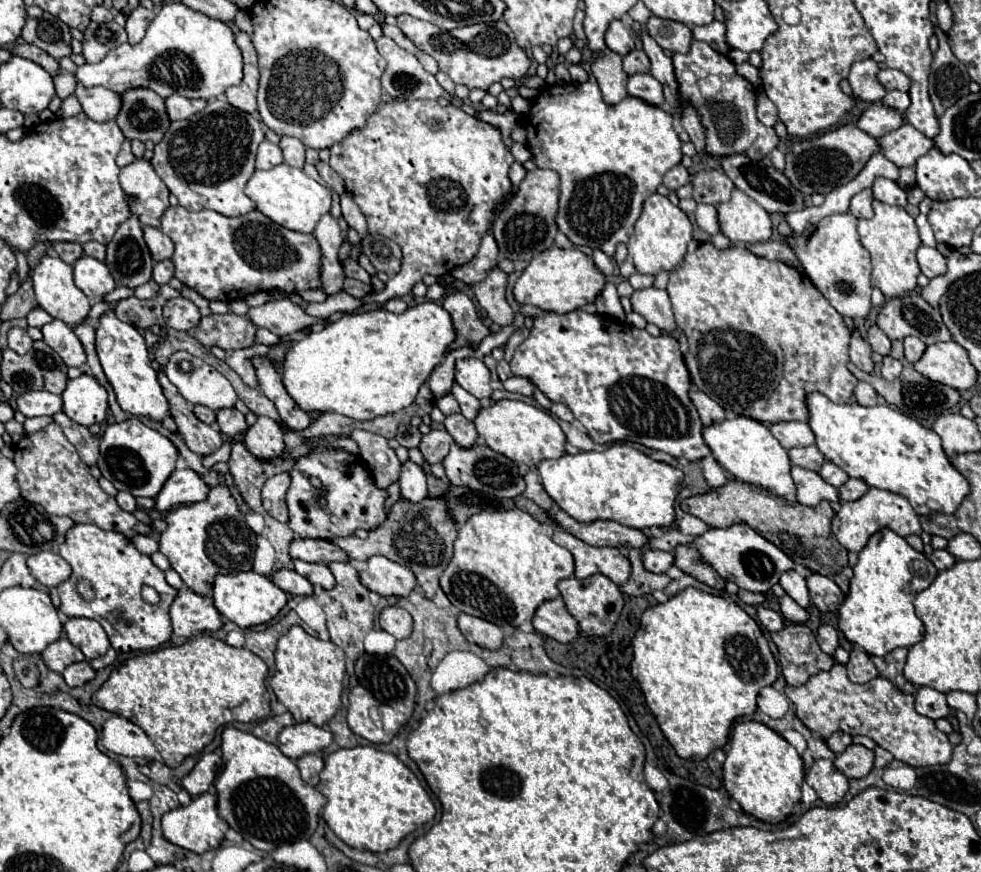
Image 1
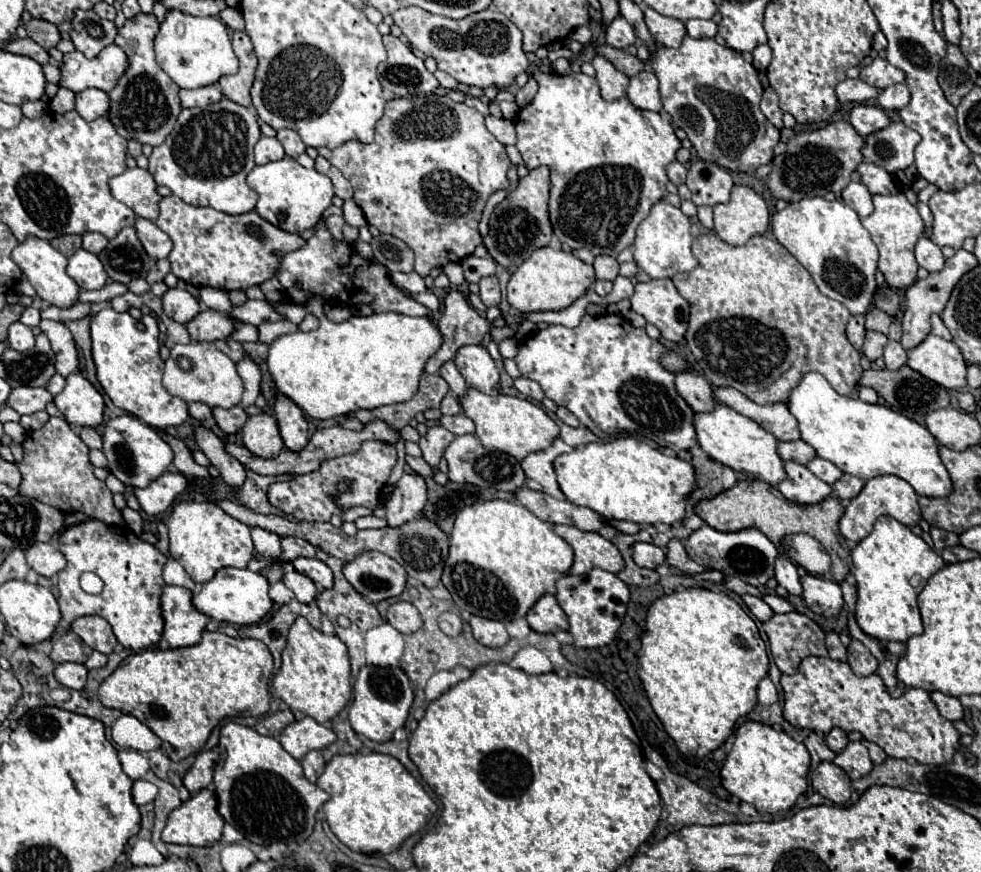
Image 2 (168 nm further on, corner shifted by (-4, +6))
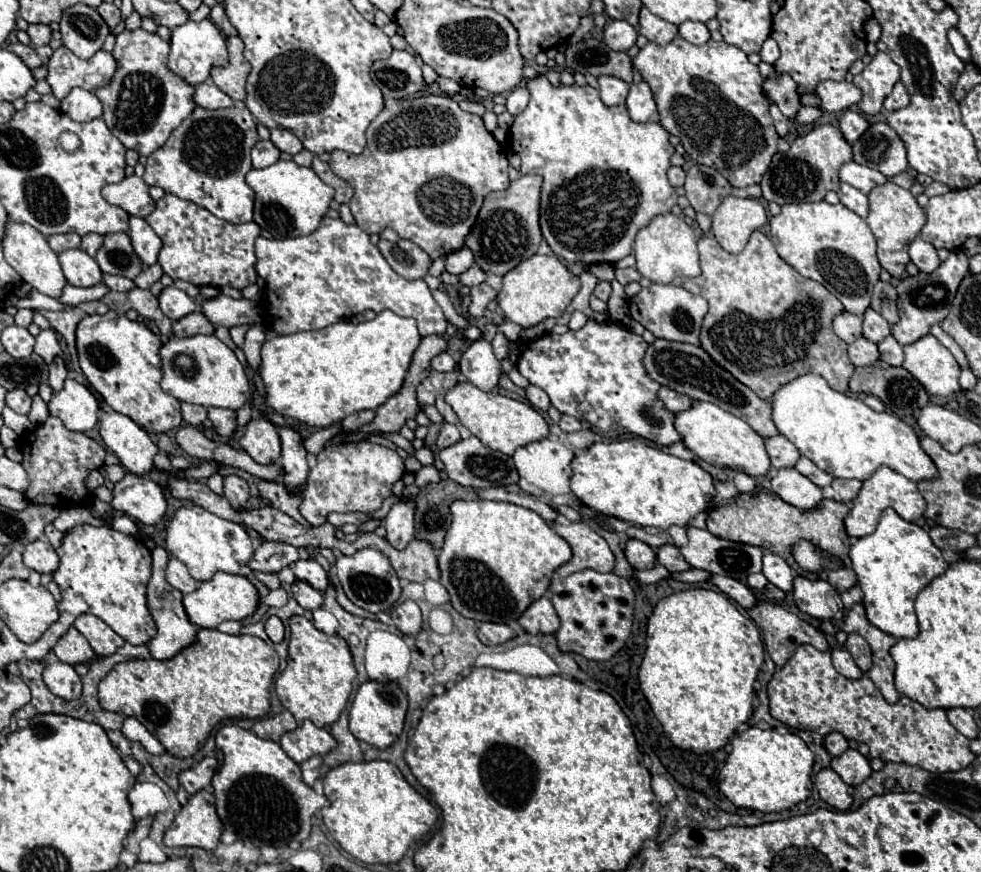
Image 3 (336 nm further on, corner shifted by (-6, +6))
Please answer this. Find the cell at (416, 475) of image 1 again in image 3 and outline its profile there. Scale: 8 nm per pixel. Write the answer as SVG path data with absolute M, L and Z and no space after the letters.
M399 499L385 517L387 541L401 549L413 539L413 507L415 499Z

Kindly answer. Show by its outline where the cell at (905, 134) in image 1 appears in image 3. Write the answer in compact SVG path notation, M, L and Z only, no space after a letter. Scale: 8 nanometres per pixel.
M873 123L857 143L853 143L853 161L873 167L889 179L909 167L905 143L887 123Z

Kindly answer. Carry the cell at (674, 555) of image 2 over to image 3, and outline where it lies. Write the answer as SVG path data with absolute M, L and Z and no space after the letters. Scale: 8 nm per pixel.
M663 545L657 549L657 561L667 567L671 573L677 573L677 571L689 571L691 565L685 561L685 557L681 555L679 547L675 545Z

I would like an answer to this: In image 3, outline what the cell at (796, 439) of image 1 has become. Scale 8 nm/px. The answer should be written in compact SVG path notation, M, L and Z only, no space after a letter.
M655 339L655 343L649 345L643 363L645 363L645 369L649 371L649 375L657 383L667 385L675 391L681 391L681 393L689 395L691 399L709 401L709 403L719 405L721 409L737 415L739 419L745 419L761 437L773 437L779 433L771 419L771 411L773 411L771 403L759 399L749 387L745 387L743 383L733 379L733 375L729 375L725 369L715 365L703 347L667 341L667 339Z

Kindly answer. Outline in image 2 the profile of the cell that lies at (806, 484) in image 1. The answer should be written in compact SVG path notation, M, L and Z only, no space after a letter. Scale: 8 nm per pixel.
M785 461L787 477L779 483L779 491L785 499L799 505L815 505L831 495L831 487L817 479L805 465Z

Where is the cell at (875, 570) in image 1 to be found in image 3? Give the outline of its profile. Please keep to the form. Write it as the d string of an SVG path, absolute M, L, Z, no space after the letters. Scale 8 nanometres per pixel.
M885 509L875 533L857 539L849 557L863 591L867 621L897 639L917 637L919 623L915 615L915 597L933 581L933 577L941 575L949 567L927 531L901 519L893 509Z

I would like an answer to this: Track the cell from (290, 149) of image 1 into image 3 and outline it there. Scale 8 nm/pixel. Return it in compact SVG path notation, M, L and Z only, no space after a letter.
M271 129L271 141L279 151L285 151L291 155L297 155L303 149L301 141L287 129Z

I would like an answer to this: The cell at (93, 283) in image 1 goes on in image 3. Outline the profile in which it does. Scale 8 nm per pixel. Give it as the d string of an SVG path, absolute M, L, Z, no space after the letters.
M69 249L59 253L65 279L75 287L93 287L103 281L103 273L97 261L83 249Z

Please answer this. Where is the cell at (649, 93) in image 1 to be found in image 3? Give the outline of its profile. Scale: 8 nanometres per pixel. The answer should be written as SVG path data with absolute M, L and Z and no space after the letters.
M645 81L631 85L629 95L627 95L627 107L629 107L631 119L637 123L657 119L657 105L653 99L653 91Z

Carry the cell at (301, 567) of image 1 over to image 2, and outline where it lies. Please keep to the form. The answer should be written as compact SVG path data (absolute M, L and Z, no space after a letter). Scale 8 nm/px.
M299 557L293 561L293 567L295 567L295 571L307 575L319 589L331 589L333 587L333 573L323 561Z

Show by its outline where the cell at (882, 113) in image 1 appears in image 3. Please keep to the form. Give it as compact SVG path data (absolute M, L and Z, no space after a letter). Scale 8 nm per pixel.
M847 109L847 111L843 113L843 117L839 119L839 127L841 127L845 139L847 139L849 143L855 143L855 141L869 129L869 121L867 121L859 111Z

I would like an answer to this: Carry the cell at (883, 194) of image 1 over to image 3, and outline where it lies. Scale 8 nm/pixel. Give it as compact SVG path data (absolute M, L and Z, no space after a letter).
M855 161L845 163L845 165L841 167L841 171L839 171L839 177L841 177L841 181L857 187L857 189L863 191L865 195L867 195L873 187L887 183L887 177L885 177L883 173L879 173L879 171L875 171L875 169L867 167L867 165L859 165L859 163L855 163Z

